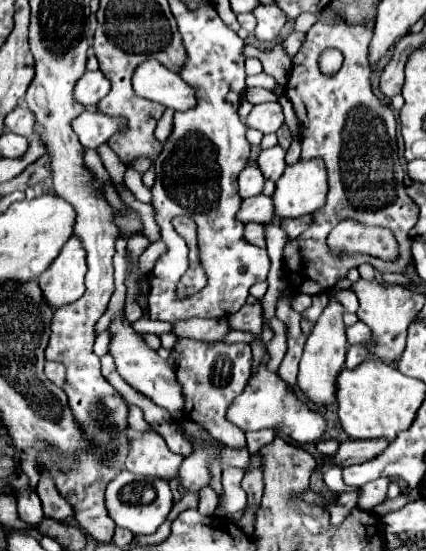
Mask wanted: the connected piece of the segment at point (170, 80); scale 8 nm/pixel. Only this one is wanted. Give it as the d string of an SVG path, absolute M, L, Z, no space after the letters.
M149 59L135 69L133 89L139 97L161 103L173 111L187 111L197 105L193 87L189 87L177 73L169 71L161 63Z

